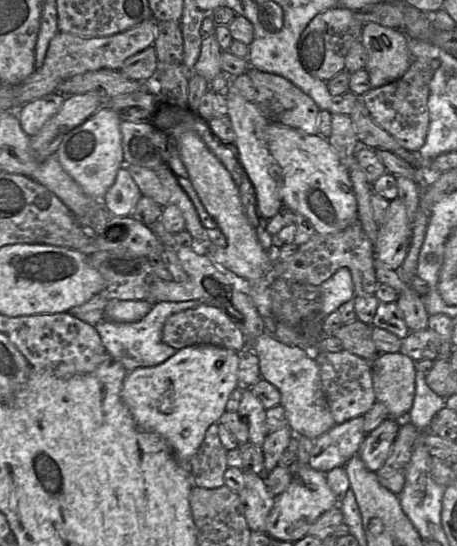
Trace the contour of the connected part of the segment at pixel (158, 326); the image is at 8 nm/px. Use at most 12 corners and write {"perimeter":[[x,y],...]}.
{"perimeter":[[200,300],[160,301],[139,321],[94,327],[127,372],[157,366],[177,351],[162,340],[172,314]]}

